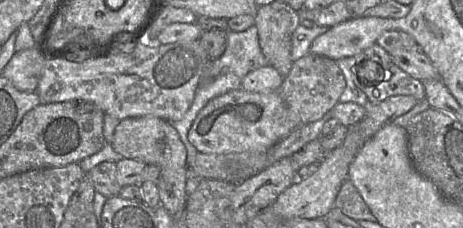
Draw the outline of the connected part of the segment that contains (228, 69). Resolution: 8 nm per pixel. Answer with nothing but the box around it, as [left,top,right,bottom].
[170,25,268,196]

